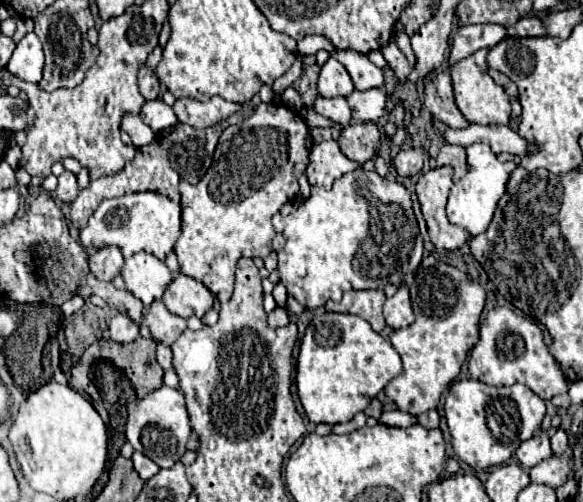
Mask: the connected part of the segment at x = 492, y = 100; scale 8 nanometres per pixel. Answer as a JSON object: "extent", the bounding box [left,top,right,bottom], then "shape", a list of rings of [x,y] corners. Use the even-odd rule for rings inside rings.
{"extent":[450,49,510,125],"shape":[[[478,49],[466,59],[460,59],[450,67],[450,77],[452,77],[452,87],[454,87],[454,97],[456,105],[462,111],[462,115],[470,123],[480,123],[480,125],[490,125],[490,123],[500,123],[508,125],[510,121],[510,99],[506,91],[492,81],[488,75],[488,63],[486,63],[488,49]]]}

